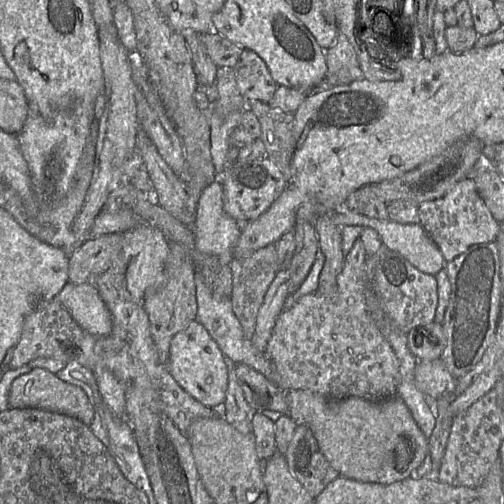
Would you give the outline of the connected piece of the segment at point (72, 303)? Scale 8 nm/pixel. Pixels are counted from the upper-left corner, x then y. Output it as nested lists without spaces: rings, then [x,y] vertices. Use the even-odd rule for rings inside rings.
[[[67,282],[54,298],[67,309],[77,324],[89,334],[107,336],[112,332],[110,313],[94,284]]]

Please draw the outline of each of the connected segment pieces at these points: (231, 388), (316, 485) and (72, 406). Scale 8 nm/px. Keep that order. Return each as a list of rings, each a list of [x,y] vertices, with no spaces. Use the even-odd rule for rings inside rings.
[[[225,357],[228,368],[228,388],[222,414],[224,418],[242,433],[252,432],[252,410],[247,404],[243,391],[237,381],[234,363]]]
[[[297,425],[284,455],[292,475],[313,498],[340,476],[320,451],[312,431],[305,425]]]
[[[38,367],[19,376],[12,382],[8,403],[11,409],[39,408],[65,414],[77,418],[88,426],[91,424],[94,417],[94,407],[86,393],[80,387],[67,383],[50,371]]]

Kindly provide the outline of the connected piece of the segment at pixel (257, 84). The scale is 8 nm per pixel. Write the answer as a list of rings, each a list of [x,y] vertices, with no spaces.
[[[243,49],[237,64],[233,68],[237,87],[246,102],[250,99],[268,102],[278,88],[265,62],[253,51]]]

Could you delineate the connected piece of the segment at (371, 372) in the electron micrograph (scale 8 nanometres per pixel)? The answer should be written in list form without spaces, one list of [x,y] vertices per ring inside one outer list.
[[[361,238],[354,242],[344,257],[344,266],[332,291],[315,292],[302,296],[292,307],[285,308],[277,317],[265,354],[280,378],[280,389],[310,390],[331,400],[360,397],[382,401],[397,395],[401,382],[400,363],[388,339],[371,317],[367,308],[367,254]]]

